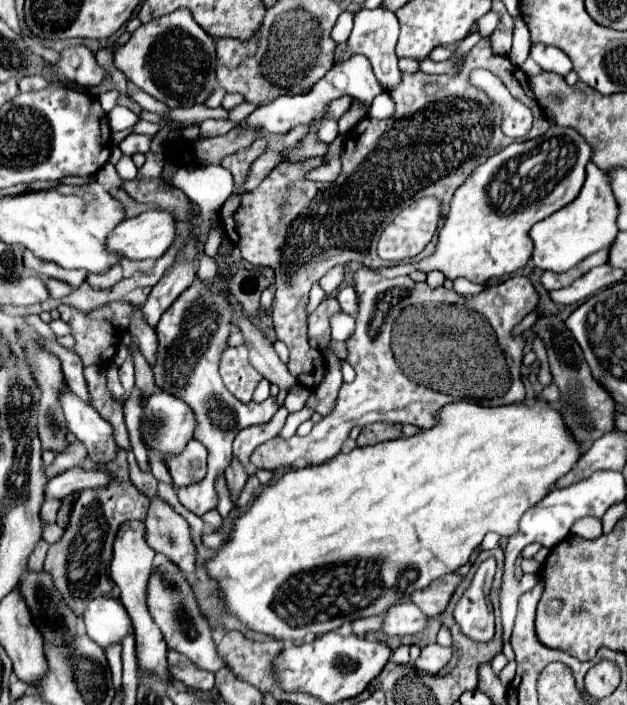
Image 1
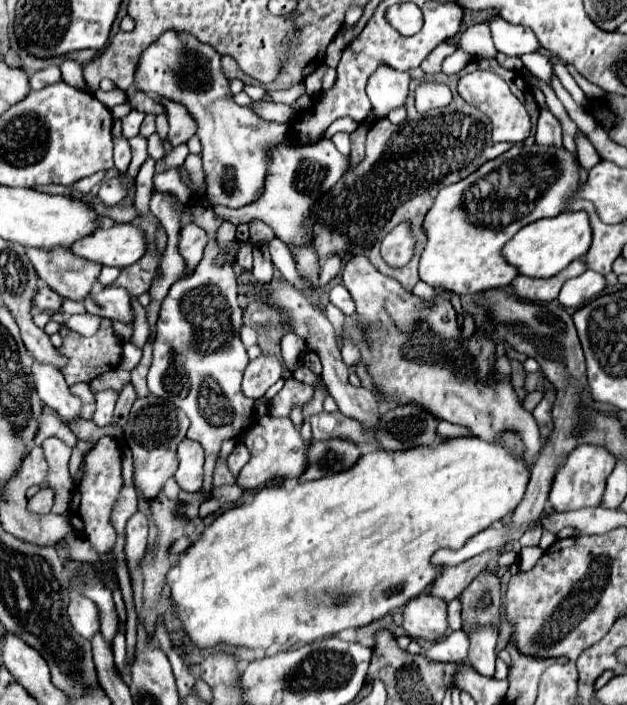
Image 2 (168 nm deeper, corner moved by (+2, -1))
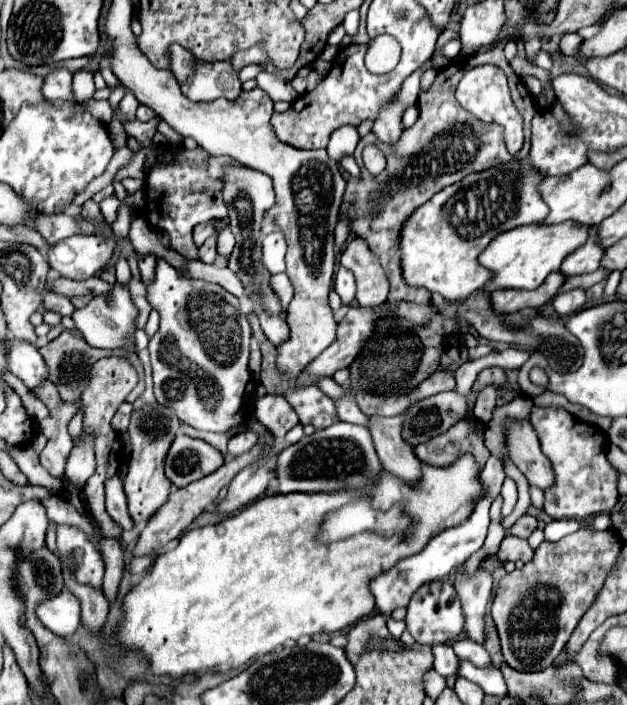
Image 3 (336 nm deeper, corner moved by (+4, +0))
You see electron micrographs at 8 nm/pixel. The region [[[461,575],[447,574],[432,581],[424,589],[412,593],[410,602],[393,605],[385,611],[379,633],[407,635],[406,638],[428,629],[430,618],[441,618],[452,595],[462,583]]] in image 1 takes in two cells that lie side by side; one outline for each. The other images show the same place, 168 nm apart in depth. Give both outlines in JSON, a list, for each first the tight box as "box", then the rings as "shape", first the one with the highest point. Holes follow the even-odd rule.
[{"box":[411,574,462,618],"shape":[[[447,574],[440,579],[432,581],[424,589],[412,593],[411,601],[415,603],[422,613],[430,618],[441,618],[448,606],[452,595],[462,583],[461,575]]]},{"box":[379,602,430,638],"shape":[[[402,602],[393,605],[385,611],[384,620],[379,633],[387,635],[407,635],[406,638],[424,632],[428,629],[430,617],[422,613],[415,603]]]}]

